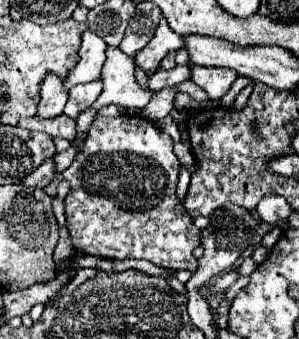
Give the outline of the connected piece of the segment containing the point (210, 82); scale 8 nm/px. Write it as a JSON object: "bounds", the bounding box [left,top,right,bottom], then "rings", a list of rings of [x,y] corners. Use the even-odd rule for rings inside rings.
{"bounds":[192,66,238,100],"rings":[[[192,66],[192,82],[196,82],[212,100],[220,100],[236,78],[238,74],[234,74],[234,70]]]}

